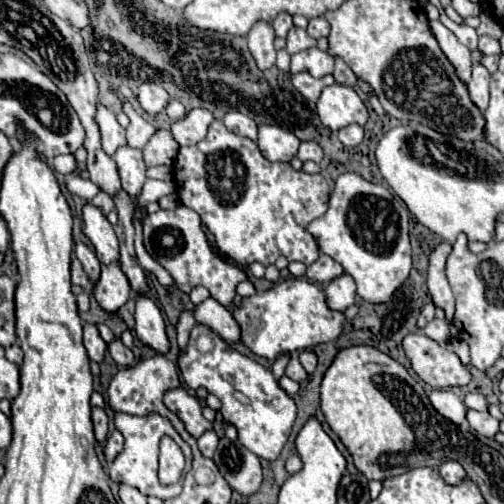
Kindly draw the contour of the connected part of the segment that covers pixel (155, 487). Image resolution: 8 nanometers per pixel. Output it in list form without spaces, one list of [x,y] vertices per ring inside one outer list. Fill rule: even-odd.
[[[116,414],[116,420],[114,422],[116,422],[116,428],[124,436],[124,450],[110,464],[110,470],[108,470],[110,480],[114,480],[118,484],[128,484],[128,486],[140,490],[146,496],[156,496],[156,498],[162,498],[162,500],[168,500],[168,498],[178,496],[182,492],[182,480],[178,484],[172,484],[172,486],[162,486],[158,482],[158,442],[160,442],[162,436],[170,436],[182,448],[182,452],[186,456],[184,474],[190,470],[190,462],[192,462],[190,446],[178,436],[178,432],[172,428],[172,424],[166,418],[158,416],[158,414],[144,416],[144,418],[140,418],[140,416],[128,416],[128,414]]]

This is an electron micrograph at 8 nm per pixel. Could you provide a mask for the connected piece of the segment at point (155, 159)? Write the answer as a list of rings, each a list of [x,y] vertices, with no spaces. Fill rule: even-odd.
[[[158,128],[156,134],[148,140],[144,146],[144,164],[150,166],[172,166],[176,160],[180,144],[172,138],[172,132],[168,128]]]

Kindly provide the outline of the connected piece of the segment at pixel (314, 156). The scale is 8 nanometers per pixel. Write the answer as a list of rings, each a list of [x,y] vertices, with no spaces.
[[[302,142],[302,144],[300,144],[300,150],[298,150],[298,158],[300,158],[302,162],[312,160],[312,162],[320,164],[320,160],[324,158],[324,154],[322,154],[322,148],[320,148],[316,142]]]

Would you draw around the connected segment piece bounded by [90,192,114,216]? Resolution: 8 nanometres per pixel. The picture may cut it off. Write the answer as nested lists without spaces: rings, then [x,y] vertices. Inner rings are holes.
[[[98,192],[98,194],[90,200],[90,204],[96,206],[96,208],[100,208],[104,216],[114,208],[114,206],[112,206],[112,198],[110,198],[106,192]]]

